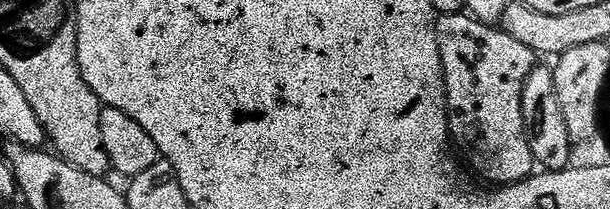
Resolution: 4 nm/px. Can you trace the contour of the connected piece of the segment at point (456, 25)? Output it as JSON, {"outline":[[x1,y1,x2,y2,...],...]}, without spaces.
{"outline":[[441,17,437,20,437,40,445,74,445,92,449,102,449,133,454,144,461,146,469,163,493,185,518,183,534,174,531,145,523,121,523,89,527,77,538,66,538,56,527,45,515,41,500,26,480,23,472,17]]}

